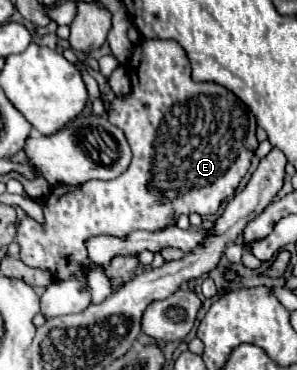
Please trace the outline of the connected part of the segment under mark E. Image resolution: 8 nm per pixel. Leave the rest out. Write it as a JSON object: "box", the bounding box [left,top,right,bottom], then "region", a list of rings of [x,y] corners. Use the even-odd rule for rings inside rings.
{"box":[17,39,259,291],"region":[[[145,39],[133,49],[133,55],[125,67],[131,79],[131,93],[113,99],[107,109],[107,119],[123,129],[131,145],[133,161],[129,169],[113,181],[95,179],[77,187],[53,187],[49,197],[43,201],[45,223],[25,217],[17,229],[17,243],[21,247],[19,259],[29,267],[47,271],[55,281],[67,281],[73,275],[81,281],[87,281],[91,271],[101,271],[105,277],[109,277],[111,291],[123,287],[129,279],[133,279],[133,263],[141,263],[139,255],[115,255],[107,267],[99,267],[89,259],[85,241],[95,235],[115,235],[119,239],[127,239],[127,235],[137,229],[159,231],[175,225],[179,215],[215,215],[221,203],[235,193],[259,145],[255,139],[257,123],[247,105],[217,83],[195,83],[191,79],[187,53],[177,41]]]}

